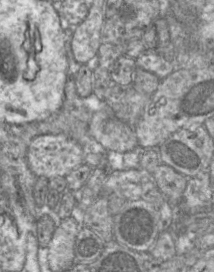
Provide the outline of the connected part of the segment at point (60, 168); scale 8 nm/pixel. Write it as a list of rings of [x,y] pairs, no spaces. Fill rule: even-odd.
[[[65,134],[39,135],[27,150],[27,163],[36,178],[66,177],[83,161],[81,146]]]

